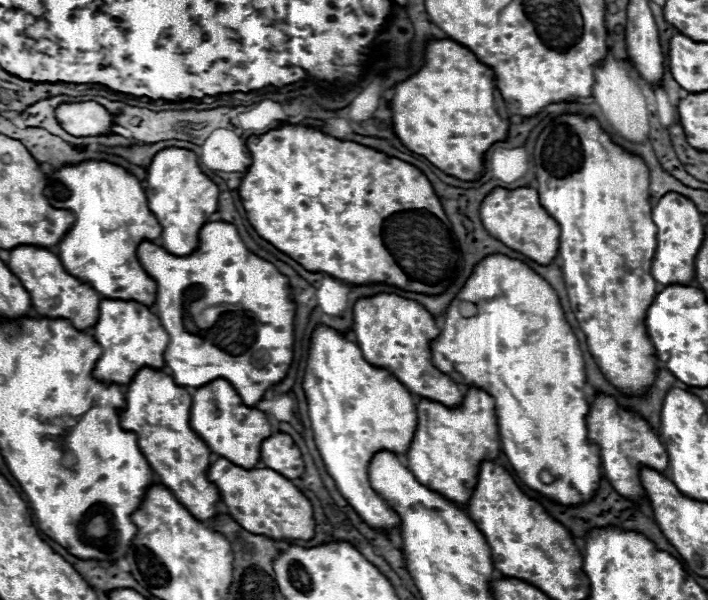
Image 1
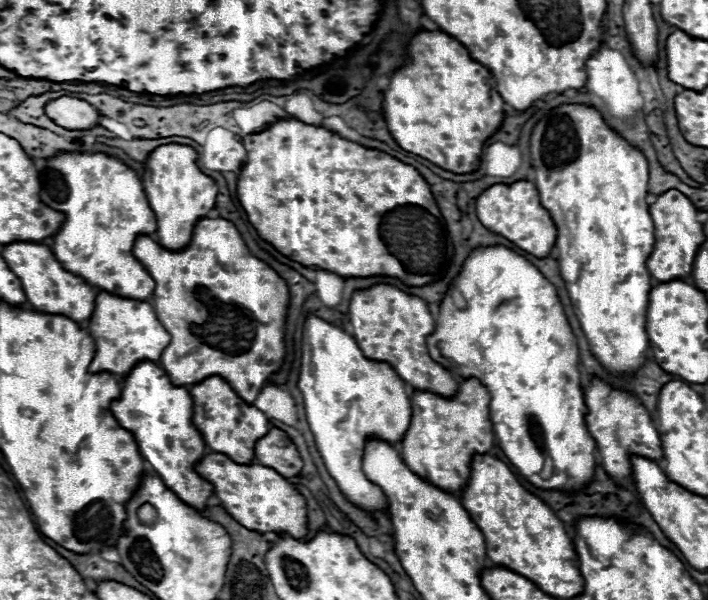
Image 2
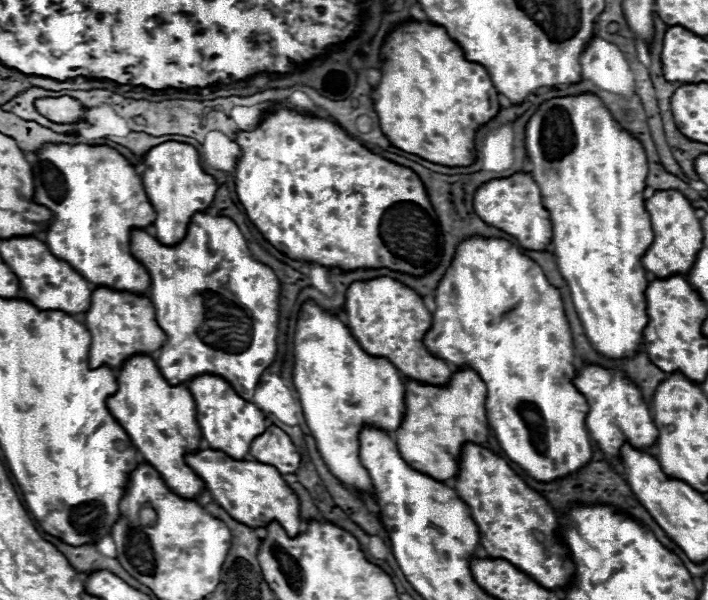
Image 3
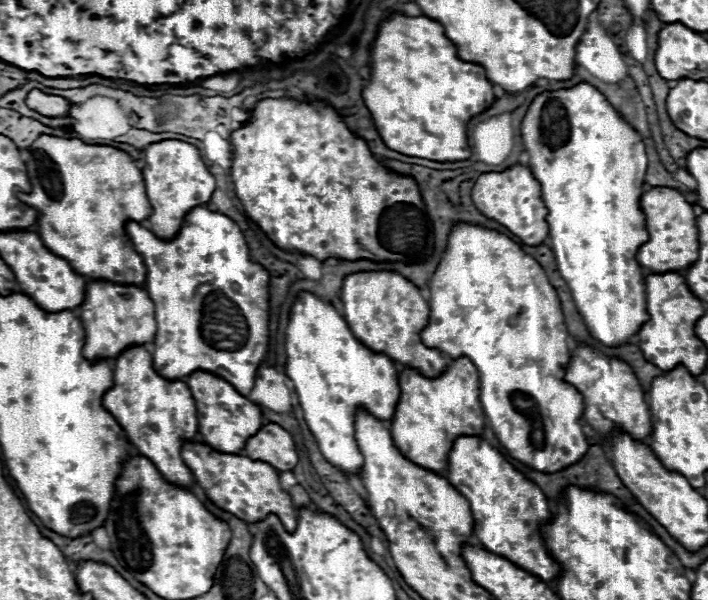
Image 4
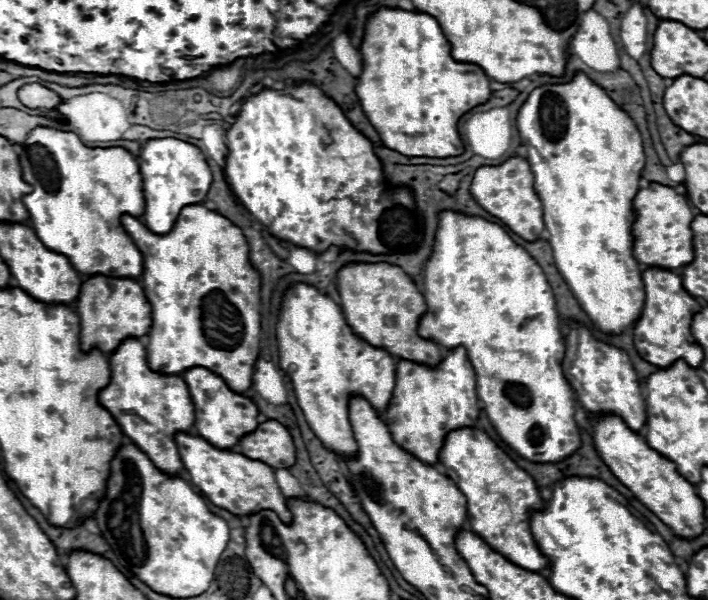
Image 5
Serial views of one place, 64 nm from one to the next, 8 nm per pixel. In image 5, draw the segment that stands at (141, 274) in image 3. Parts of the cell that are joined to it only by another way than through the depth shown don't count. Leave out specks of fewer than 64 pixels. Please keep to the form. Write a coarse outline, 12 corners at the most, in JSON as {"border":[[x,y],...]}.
{"border":[[34,128],[14,144],[30,226],[80,274],[140,278],[124,148]]}

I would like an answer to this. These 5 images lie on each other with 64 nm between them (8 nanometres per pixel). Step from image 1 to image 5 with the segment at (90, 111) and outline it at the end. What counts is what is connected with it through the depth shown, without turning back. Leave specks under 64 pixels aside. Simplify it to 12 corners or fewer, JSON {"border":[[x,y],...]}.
{"border":[[26,84],[18,98],[28,108],[52,110],[60,96],[40,84]]}

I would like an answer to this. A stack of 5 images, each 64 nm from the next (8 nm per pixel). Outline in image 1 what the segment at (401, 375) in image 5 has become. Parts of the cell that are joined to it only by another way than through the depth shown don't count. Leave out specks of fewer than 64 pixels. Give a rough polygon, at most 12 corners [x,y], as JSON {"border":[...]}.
{"border":[[418,400],[406,466],[464,510],[500,454],[494,400]]}

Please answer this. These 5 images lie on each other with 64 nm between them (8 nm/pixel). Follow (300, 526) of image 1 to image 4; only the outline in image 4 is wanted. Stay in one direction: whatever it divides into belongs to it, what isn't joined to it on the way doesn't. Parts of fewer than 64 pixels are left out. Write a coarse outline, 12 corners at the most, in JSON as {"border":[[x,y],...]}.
{"border":[[186,442],[208,498],[244,522],[298,516],[276,468]]}

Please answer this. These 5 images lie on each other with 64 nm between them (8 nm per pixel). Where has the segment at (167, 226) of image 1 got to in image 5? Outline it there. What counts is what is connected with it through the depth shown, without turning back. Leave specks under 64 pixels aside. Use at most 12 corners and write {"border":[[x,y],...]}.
{"border":[[148,140],[136,160],[142,220],[168,234],[200,204],[212,172],[196,146]]}

